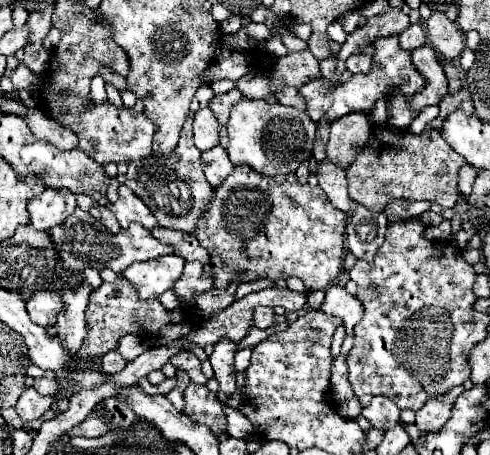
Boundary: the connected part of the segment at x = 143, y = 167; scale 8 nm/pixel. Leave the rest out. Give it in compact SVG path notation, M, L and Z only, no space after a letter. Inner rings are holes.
M200 86L192 98L190 114L184 122L180 142L168 156L148 156L144 160L132 160L128 164L126 172L126 186L136 192L136 196L152 210L158 224L170 230L182 230L182 232L196 232L196 222L202 216L204 208L212 202L214 188L208 184L204 170L200 168L200 156L202 152L194 146L192 140L192 116L210 104L214 98L214 92L210 86Z

